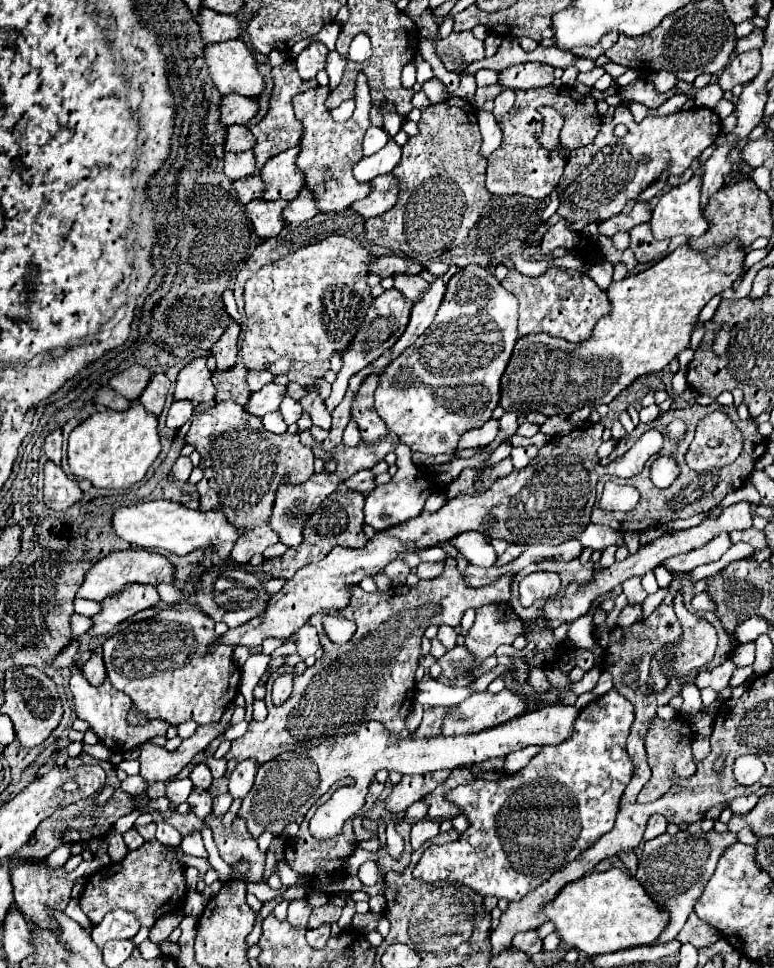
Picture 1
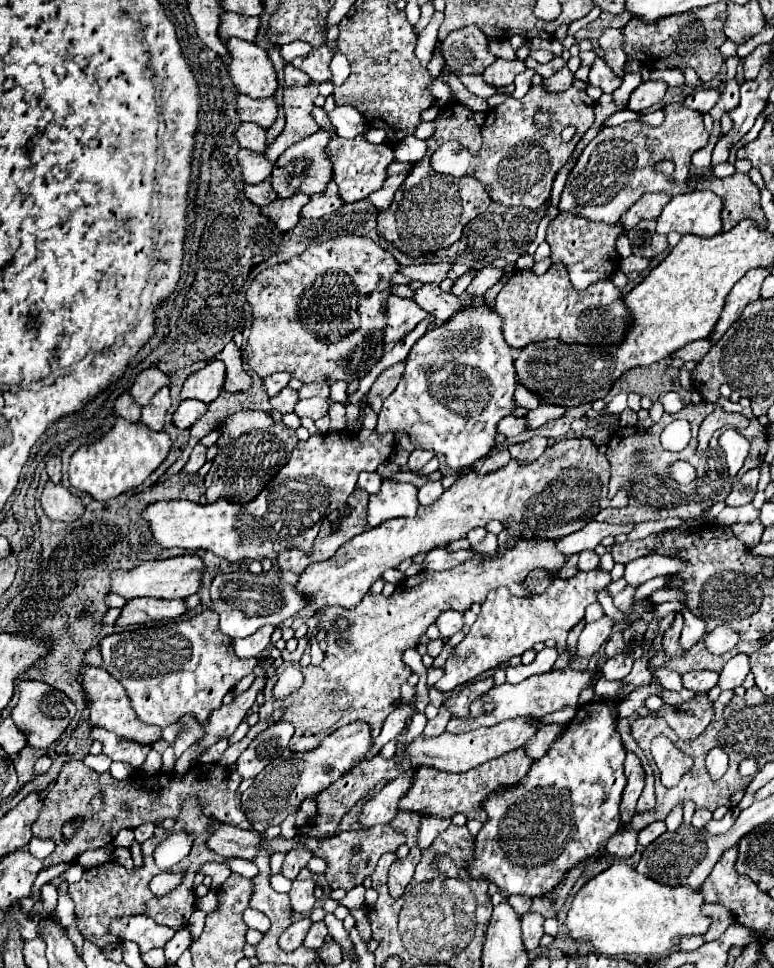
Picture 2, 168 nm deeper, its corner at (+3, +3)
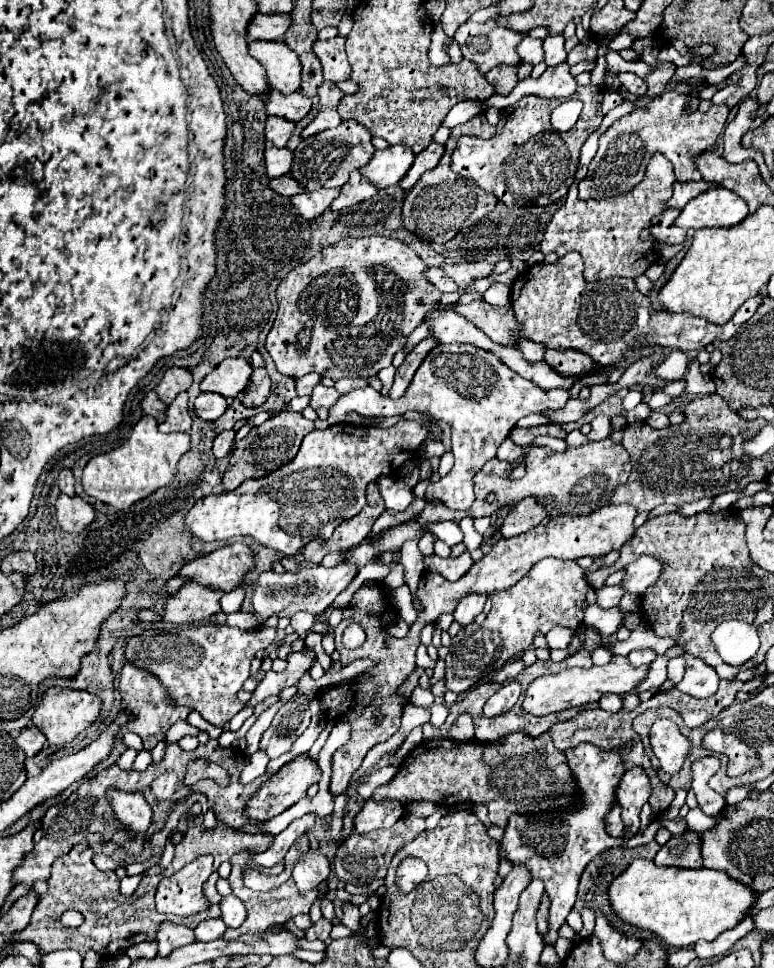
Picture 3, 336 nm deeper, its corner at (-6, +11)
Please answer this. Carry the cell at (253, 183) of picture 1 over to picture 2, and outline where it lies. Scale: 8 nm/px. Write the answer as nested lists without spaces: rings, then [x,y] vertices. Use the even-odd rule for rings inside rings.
[[[264,180],[262,184],[254,184],[254,186],[252,186],[252,184],[246,184],[244,194],[246,194],[246,198],[252,200],[256,206],[266,206],[266,204],[270,204],[272,200],[278,198],[278,194],[272,190],[270,180]]]

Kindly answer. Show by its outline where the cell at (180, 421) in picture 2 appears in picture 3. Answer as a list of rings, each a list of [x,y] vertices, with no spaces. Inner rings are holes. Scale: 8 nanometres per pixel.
[[[199,394],[195,400],[195,414],[201,420],[217,420],[227,408],[227,400],[219,394]]]

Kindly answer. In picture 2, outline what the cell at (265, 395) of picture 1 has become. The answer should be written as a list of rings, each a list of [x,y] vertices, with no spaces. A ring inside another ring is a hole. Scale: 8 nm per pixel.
[[[284,388],[276,398],[270,398],[270,404],[272,404],[272,408],[278,408],[282,414],[286,414],[286,412],[294,412],[298,400],[300,400],[300,396],[296,390]]]

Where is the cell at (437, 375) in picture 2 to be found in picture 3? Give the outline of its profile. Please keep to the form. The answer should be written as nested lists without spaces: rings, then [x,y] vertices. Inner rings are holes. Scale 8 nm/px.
[[[437,344],[437,348],[433,348],[421,362],[407,392],[401,398],[393,400],[382,396],[371,386],[351,390],[329,408],[327,422],[341,424],[345,422],[347,412],[357,412],[361,416],[403,416],[409,410],[429,414],[435,422],[447,422],[453,432],[451,452],[455,456],[455,466],[445,478],[427,486],[425,496],[427,500],[439,500],[453,510],[467,510],[475,500],[475,472],[483,468],[487,460],[495,458],[497,448],[511,434],[517,420],[545,408],[561,408],[567,400],[567,390],[543,390],[535,386],[513,372],[489,350],[477,348],[473,344]]]

